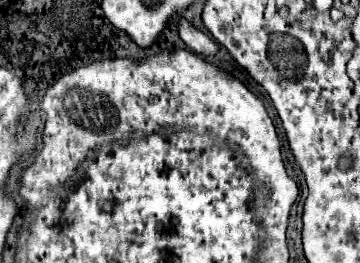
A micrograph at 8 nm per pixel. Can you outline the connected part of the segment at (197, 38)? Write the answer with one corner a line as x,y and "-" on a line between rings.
182,19
180,25
178,25
178,33
180,33
180,39
188,45
190,51
194,51
194,53
198,53
198,55
204,55
204,57
218,53
218,43
216,43
210,35
198,31
196,27
192,27
192,25
190,25
188,21
184,21
184,19

